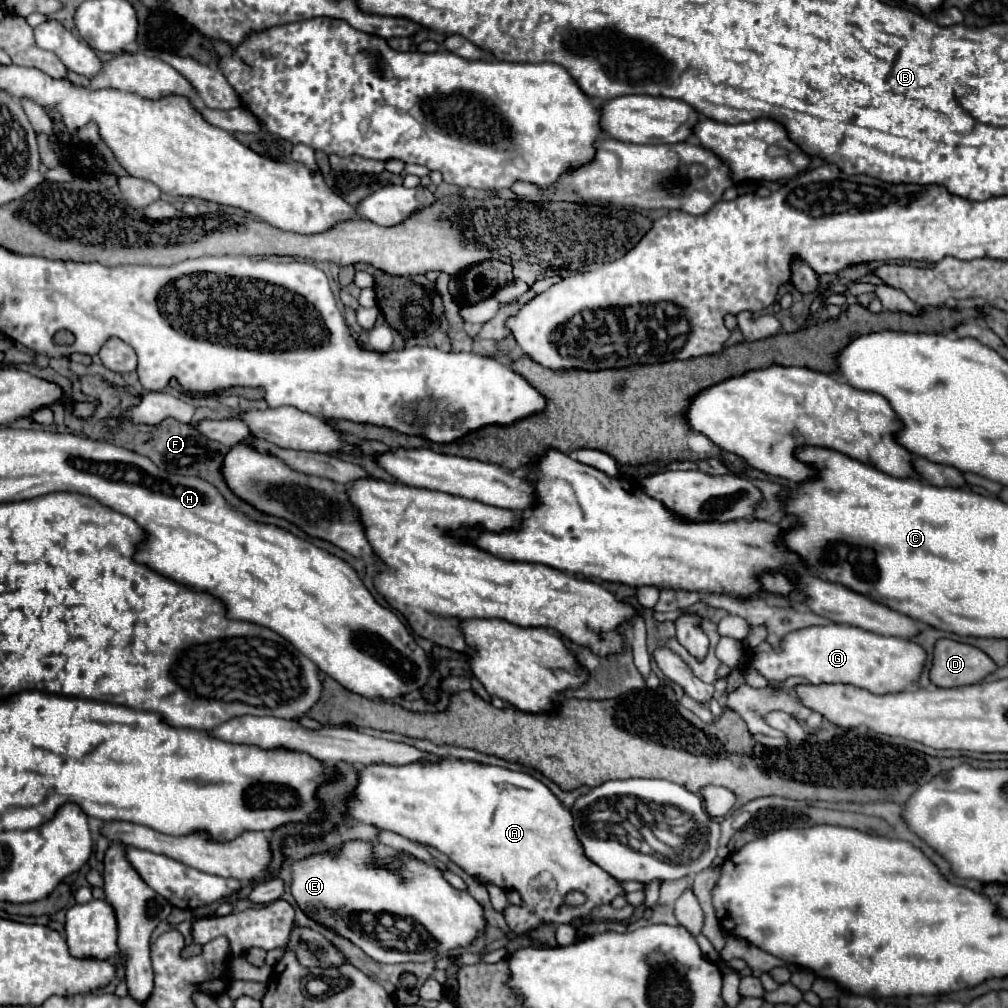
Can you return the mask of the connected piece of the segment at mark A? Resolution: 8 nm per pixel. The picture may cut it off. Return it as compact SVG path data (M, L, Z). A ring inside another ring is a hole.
M438 758L436 762L426 760L406 766L368 764L358 772L358 784L352 798L346 800L344 818L396 832L412 842L434 846L480 884L490 882L504 890L518 890L524 904L508 906L504 910L506 924L514 934L530 932L542 922L568 924L574 918L586 918L594 906L610 904L618 894L624 894L616 878L584 856L568 808L540 780L526 772L514 772L462 758ZM570 890L582 892L586 902L582 906L566 904L566 894Z

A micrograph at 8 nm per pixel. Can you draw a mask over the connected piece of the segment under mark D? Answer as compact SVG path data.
M940 638L934 644L930 680L940 688L956 688L982 680L994 672L996 664L978 648L950 638Z

